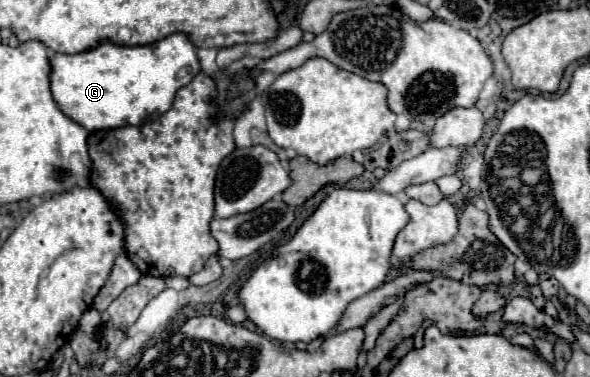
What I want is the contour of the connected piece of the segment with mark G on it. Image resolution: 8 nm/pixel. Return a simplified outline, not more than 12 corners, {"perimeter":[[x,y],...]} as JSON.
{"perimeter":[[175,32],[51,58],[51,92],[89,132],[167,112],[199,72]]}

